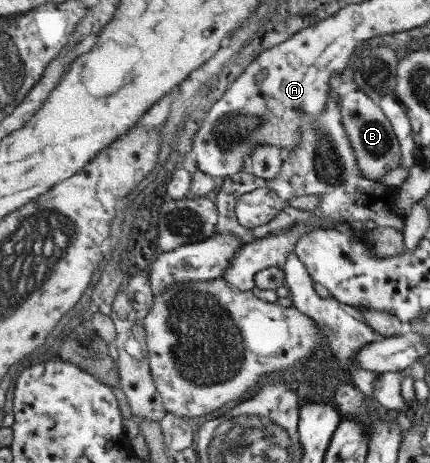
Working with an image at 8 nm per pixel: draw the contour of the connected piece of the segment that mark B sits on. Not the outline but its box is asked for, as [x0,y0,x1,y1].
[341,89,403,180]

